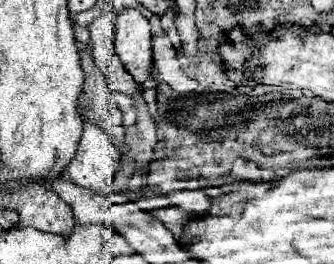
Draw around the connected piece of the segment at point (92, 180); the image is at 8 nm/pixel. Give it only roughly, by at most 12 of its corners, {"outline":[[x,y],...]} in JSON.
{"outline":[[84,123],[70,181],[112,195],[120,155],[108,135]]}

